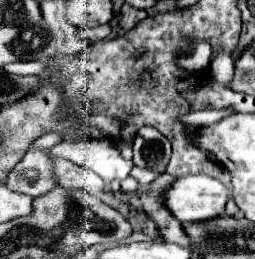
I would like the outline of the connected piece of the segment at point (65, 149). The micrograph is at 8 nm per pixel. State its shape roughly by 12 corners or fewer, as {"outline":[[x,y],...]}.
{"outline":[[100,139],[62,141],[50,155],[98,173],[124,179],[134,161]]}

